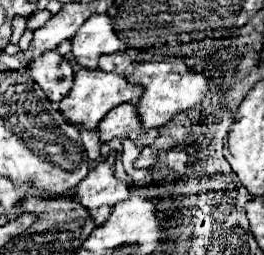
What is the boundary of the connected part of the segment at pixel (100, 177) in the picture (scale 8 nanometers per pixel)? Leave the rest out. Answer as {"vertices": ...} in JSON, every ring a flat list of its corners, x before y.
{"vertices":[[115,153,97,161,97,165,87,173,87,177,71,193,81,201,83,207,89,209,97,225,105,223,113,207,121,199,129,199,133,191,133,185,117,179,113,169,115,169]]}

